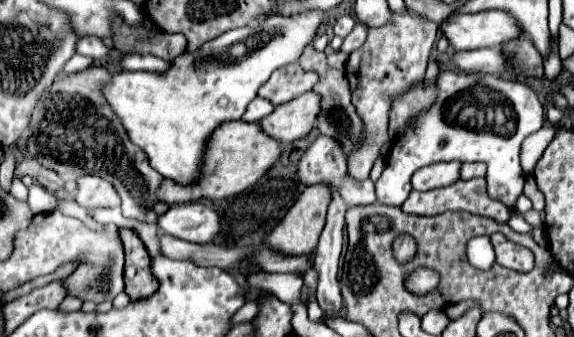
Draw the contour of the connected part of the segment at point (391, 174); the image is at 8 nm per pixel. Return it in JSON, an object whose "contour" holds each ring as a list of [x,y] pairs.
{"contour":[[[442,71],[436,79],[436,101],[418,117],[414,117],[408,123],[404,135],[396,137],[392,143],[392,149],[388,153],[388,165],[376,183],[378,203],[400,207],[404,199],[408,199],[412,191],[412,175],[420,167],[438,161],[484,161],[488,165],[486,181],[490,197],[506,203],[514,211],[516,199],[522,193],[526,181],[520,167],[520,145],[530,133],[538,131],[544,125],[544,121],[546,117],[542,103],[538,99],[528,99],[528,85],[520,81],[508,81],[494,75],[468,75],[464,71]]]}

